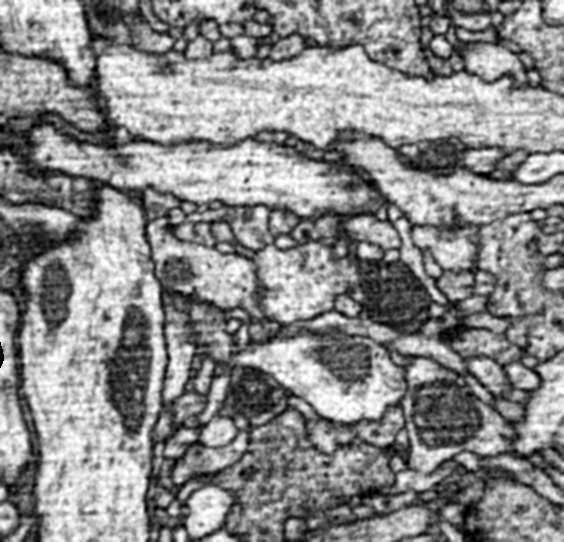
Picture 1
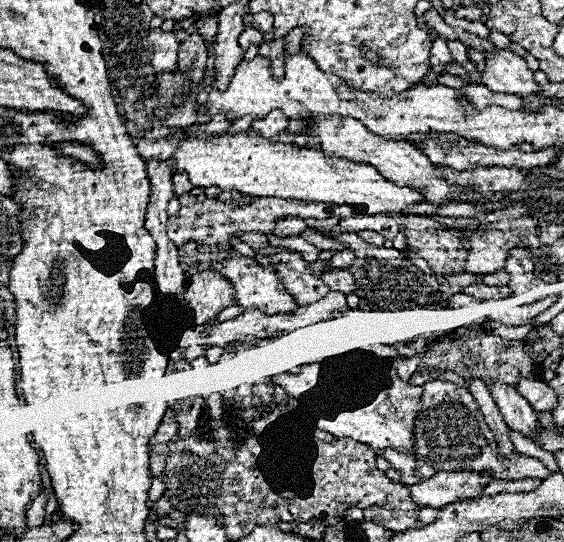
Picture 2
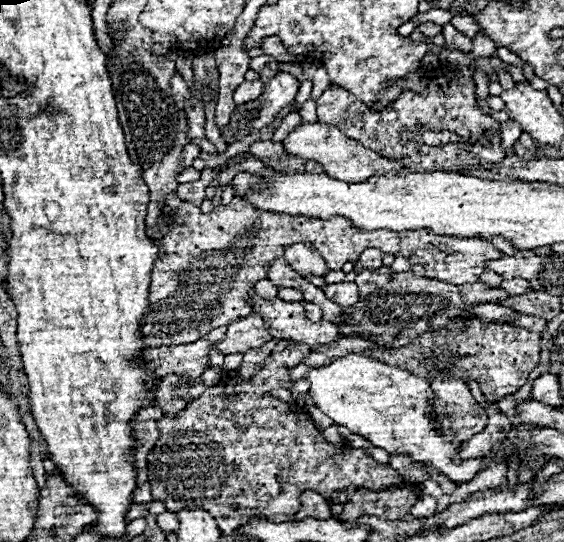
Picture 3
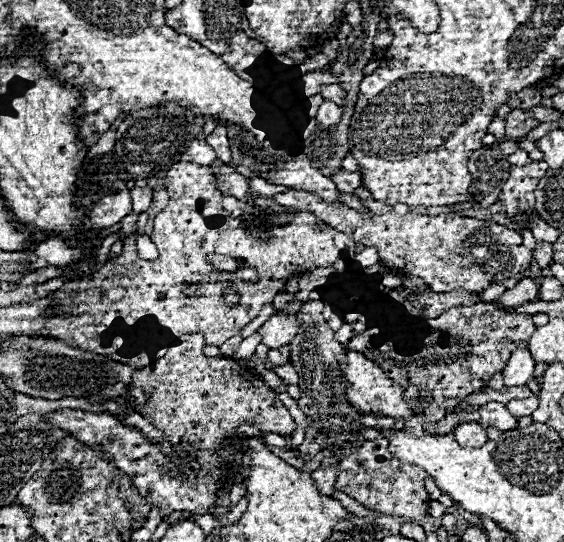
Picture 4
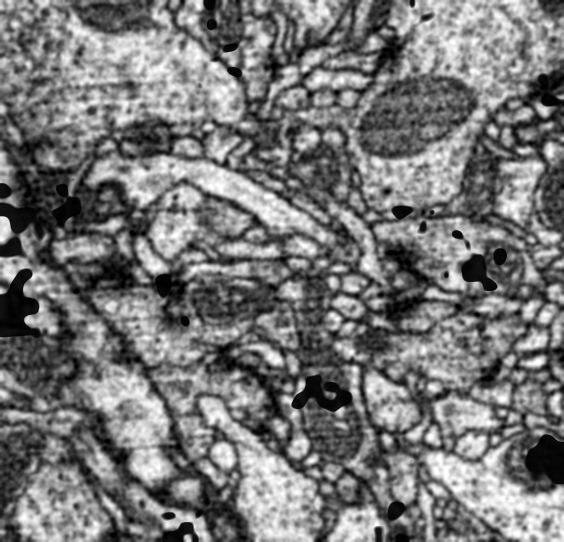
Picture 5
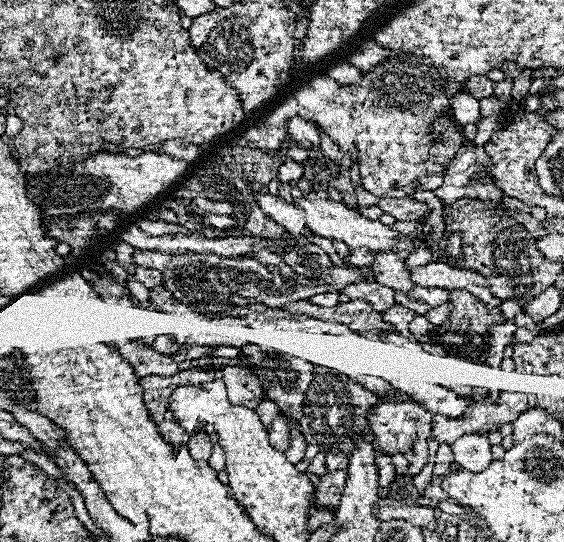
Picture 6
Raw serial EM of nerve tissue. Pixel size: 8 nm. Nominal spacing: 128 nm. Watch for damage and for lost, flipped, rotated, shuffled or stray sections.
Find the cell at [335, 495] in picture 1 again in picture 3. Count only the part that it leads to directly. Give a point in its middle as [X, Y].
[236, 451]

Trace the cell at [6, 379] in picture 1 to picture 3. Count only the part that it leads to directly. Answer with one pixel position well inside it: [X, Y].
[0, 493]

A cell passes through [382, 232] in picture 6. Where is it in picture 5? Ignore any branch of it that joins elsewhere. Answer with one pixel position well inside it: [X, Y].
[142, 181]

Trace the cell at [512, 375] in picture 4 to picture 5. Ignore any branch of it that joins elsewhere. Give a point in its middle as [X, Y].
[538, 338]

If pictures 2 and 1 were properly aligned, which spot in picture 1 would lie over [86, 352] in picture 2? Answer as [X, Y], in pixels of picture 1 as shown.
[88, 359]

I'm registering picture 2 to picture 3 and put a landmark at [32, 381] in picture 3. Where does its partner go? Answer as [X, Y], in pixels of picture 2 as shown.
[30, 373]

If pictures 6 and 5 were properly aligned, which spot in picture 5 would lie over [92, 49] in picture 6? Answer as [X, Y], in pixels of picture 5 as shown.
[86, 33]

